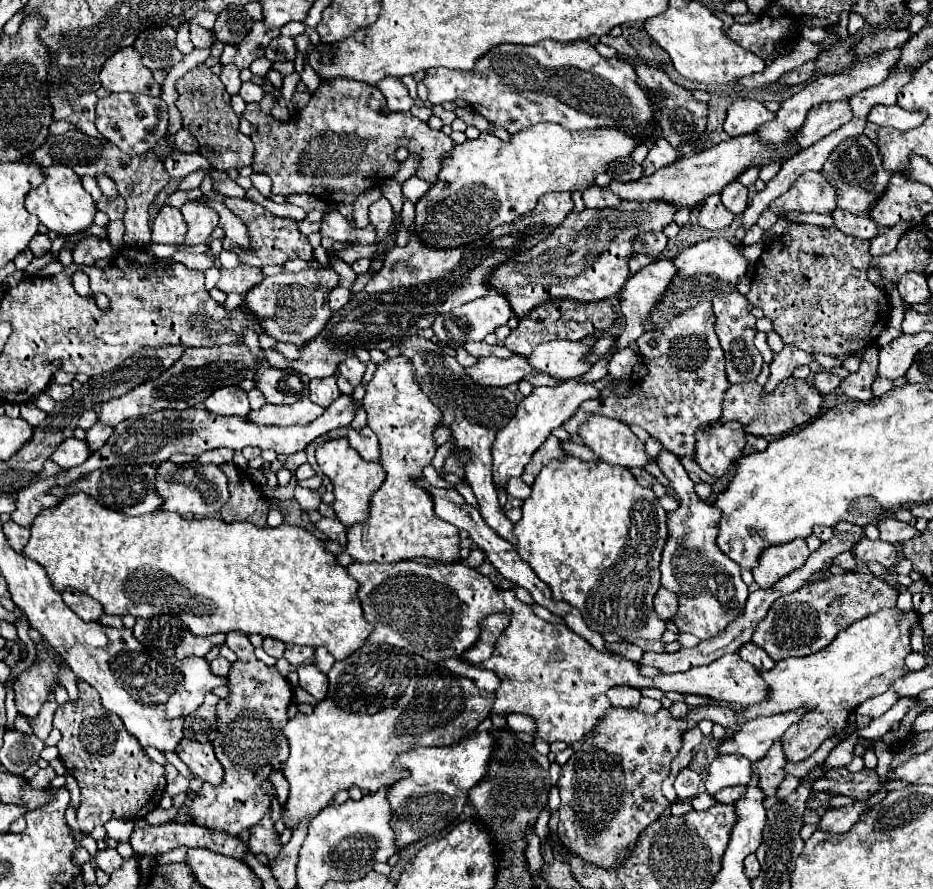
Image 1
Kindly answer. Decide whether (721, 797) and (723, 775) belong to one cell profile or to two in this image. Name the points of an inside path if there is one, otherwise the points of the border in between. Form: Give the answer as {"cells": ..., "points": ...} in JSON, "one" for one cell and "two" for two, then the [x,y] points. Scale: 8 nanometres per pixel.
{"cells":"two","points":[[713,796],[715,795],[715,793],[718,793],[721,789],[724,789],[725,787],[730,787],[733,785],[746,786]]}

